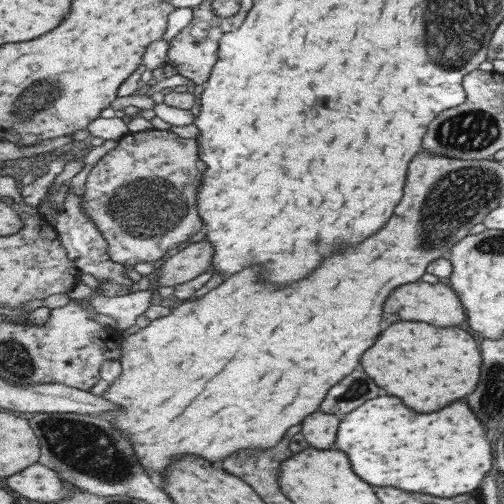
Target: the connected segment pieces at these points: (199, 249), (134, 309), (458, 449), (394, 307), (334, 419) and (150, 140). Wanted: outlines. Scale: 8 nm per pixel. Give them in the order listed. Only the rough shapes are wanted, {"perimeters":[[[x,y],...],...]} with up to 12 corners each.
{"perimeters":[[[192,243],[170,257],[161,286],[178,286],[214,269],[216,246]],[[81,279],[68,295],[130,330],[154,304],[152,290],[96,294]],[[396,396],[344,416],[340,444],[372,486],[440,498],[492,468],[466,400],[430,414]],[[447,281],[400,286],[384,320],[446,328],[466,312]],[[316,412],[304,420],[310,446],[330,448],[338,416]],[[128,132],[82,204],[112,264],[204,228],[199,136]]]}

